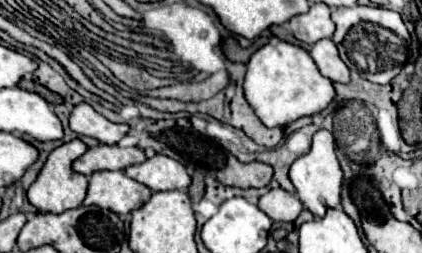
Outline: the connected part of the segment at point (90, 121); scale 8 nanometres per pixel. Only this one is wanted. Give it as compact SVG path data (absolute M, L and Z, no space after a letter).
M79 103L75 105L71 117L69 117L69 127L79 133L93 137L105 145L115 145L123 135L127 135L129 125L117 125L107 121L103 115L99 115L91 105Z

